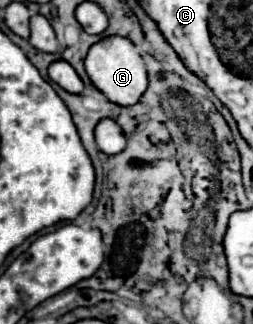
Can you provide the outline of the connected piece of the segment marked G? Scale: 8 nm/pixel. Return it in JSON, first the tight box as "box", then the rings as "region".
{"box":[86,37,148,105],"region":[[[104,37],[94,43],[86,55],[86,73],[94,87],[102,91],[116,105],[134,105],[148,87],[148,73],[142,55],[136,51],[134,43],[126,37]]]}

